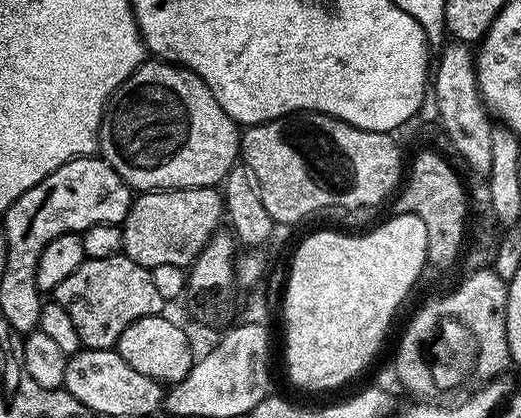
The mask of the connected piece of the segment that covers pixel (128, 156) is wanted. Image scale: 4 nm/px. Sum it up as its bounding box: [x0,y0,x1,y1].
[98,60,240,192]

